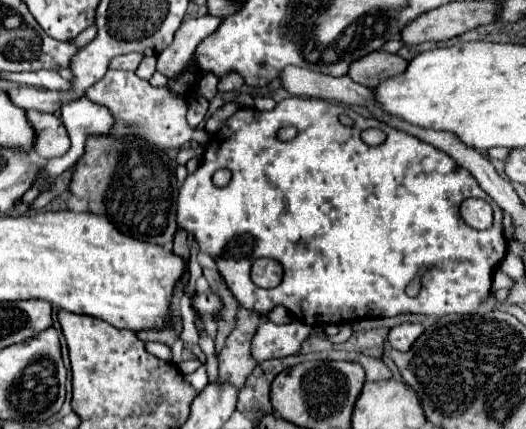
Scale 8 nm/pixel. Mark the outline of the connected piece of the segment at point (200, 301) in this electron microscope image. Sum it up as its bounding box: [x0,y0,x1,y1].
[193,292,223,318]

